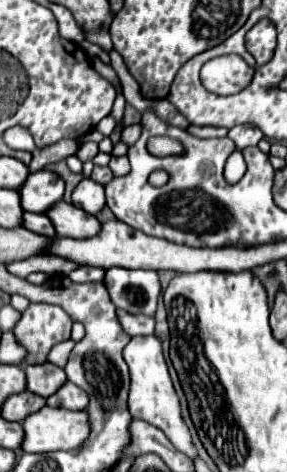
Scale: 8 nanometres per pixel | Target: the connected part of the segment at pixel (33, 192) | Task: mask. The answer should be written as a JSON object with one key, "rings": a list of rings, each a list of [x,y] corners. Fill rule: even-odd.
{"rings":[[[49,170],[31,172],[29,180],[25,180],[25,186],[21,186],[21,206],[27,212],[47,212],[49,206],[57,204],[63,198],[65,182],[61,176]]]}

